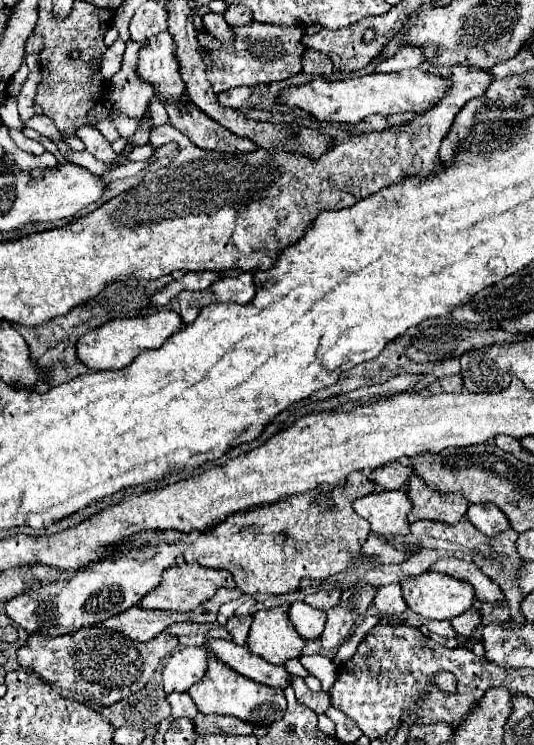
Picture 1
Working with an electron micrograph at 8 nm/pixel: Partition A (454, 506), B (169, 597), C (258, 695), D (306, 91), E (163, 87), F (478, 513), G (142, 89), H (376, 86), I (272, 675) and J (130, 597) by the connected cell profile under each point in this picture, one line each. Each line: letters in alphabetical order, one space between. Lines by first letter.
A
B
C
D H
E
F
G
I
J

